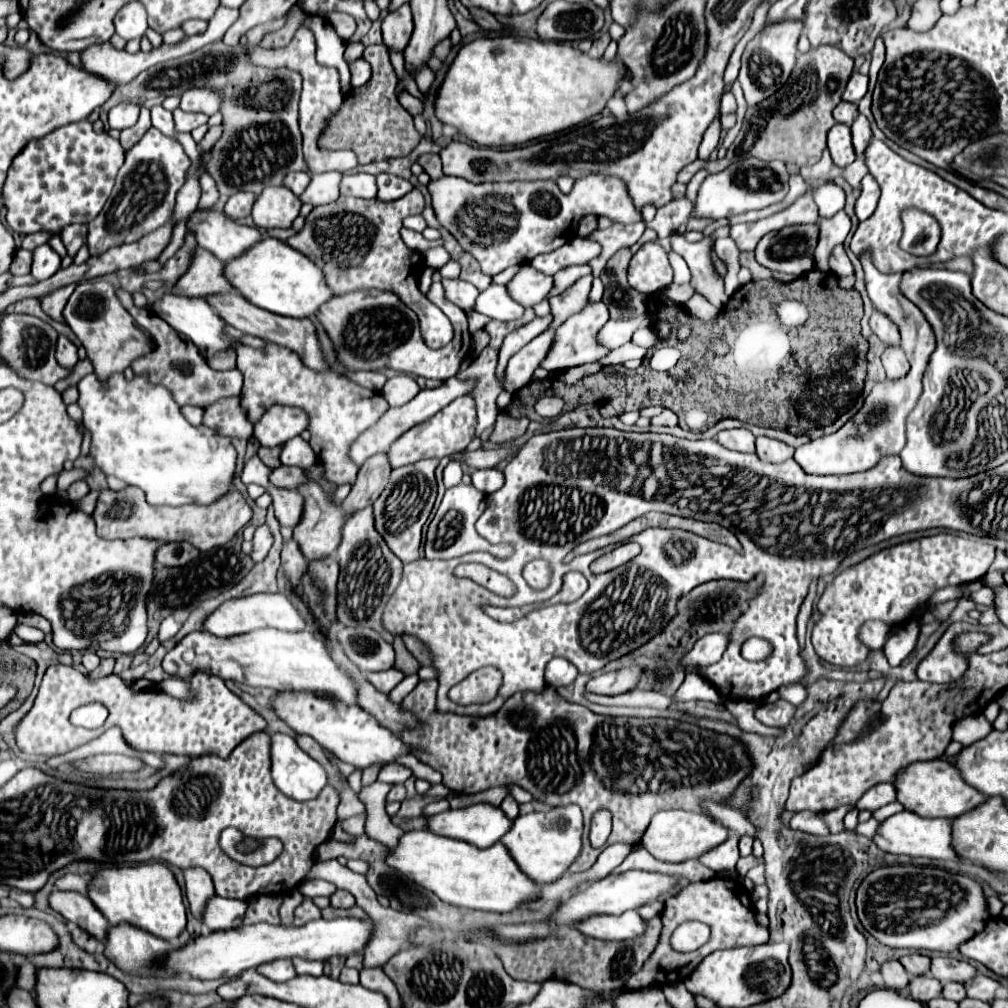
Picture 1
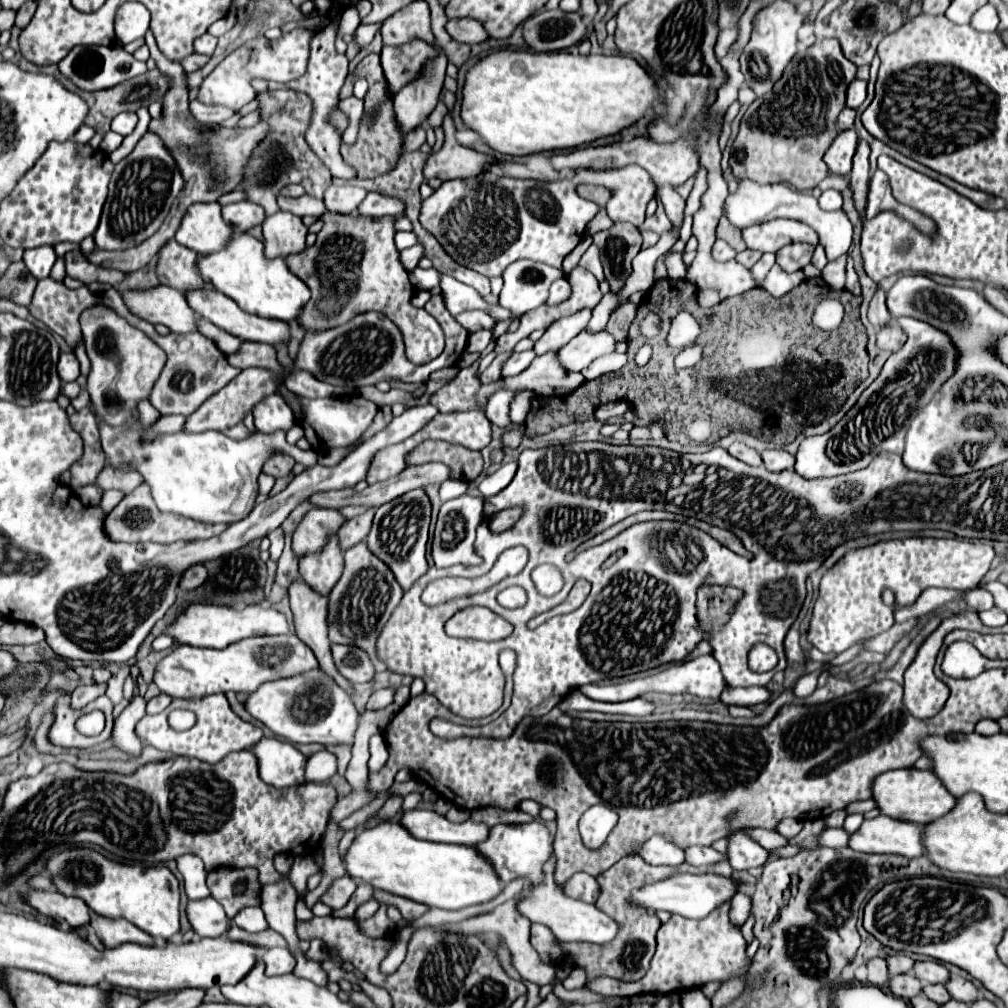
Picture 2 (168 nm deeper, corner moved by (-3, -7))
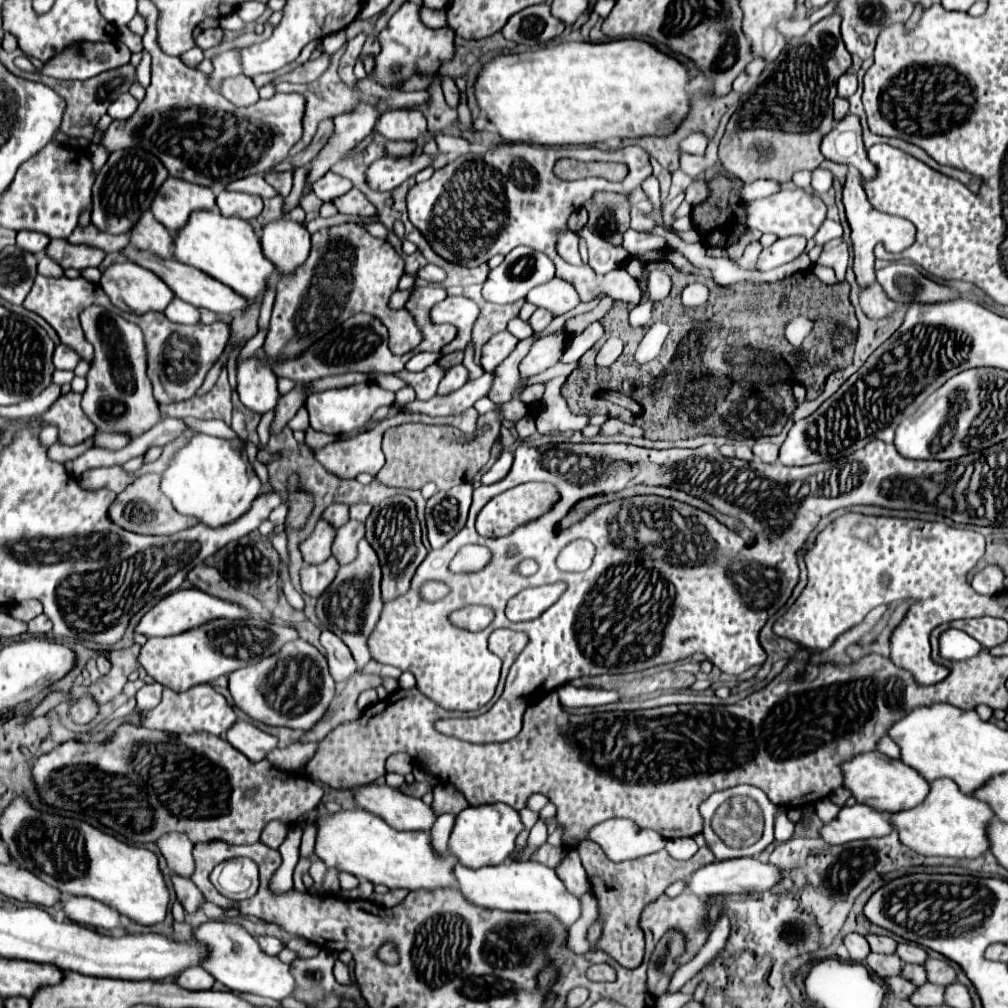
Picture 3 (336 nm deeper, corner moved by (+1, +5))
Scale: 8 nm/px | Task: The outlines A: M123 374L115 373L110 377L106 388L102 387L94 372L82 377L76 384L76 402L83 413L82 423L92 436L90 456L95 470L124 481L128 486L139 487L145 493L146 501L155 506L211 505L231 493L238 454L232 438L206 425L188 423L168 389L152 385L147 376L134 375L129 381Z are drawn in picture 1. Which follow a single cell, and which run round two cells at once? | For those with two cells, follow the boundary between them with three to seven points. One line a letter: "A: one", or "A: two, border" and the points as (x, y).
A: one

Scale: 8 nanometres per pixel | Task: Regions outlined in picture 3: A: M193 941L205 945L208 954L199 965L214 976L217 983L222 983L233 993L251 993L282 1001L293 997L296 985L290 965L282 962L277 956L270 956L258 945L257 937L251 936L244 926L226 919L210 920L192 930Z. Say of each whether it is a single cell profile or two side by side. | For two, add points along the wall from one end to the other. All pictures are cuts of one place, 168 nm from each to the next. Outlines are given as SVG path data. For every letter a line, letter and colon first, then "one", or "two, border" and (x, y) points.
A: one

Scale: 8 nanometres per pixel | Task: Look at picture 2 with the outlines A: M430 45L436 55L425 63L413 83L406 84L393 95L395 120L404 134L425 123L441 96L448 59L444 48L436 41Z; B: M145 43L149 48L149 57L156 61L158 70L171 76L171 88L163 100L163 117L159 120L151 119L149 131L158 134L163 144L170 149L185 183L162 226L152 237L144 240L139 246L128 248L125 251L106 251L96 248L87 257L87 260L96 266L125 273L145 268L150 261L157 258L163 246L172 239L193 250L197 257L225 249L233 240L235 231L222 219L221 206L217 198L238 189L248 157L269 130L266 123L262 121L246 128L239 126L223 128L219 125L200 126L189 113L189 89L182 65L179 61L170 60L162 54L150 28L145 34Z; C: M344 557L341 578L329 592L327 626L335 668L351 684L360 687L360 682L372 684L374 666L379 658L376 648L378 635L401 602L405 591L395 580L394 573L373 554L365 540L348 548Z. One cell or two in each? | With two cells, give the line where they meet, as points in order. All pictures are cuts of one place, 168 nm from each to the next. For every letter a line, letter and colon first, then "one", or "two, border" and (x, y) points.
A: one
B: two, border (216, 201), (207, 200), (192, 203), (181, 217), (181, 221), (174, 232), (174, 238)
C: two, border (331, 643), (344, 643), (360, 647), (369, 656), (374, 665)

